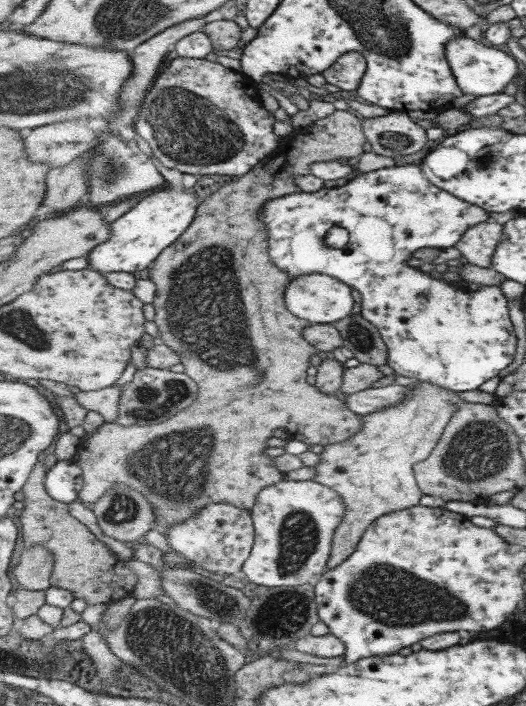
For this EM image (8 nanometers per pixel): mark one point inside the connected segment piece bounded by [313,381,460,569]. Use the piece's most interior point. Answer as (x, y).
(374, 471)

